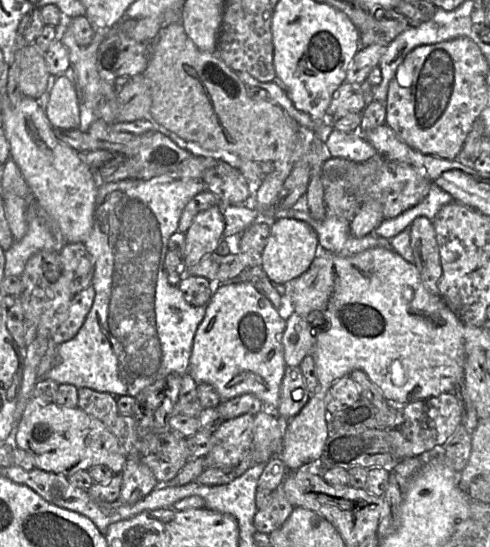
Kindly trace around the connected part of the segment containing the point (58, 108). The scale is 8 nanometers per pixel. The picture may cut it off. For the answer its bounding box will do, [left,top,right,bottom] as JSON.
[45,66,80,129]

